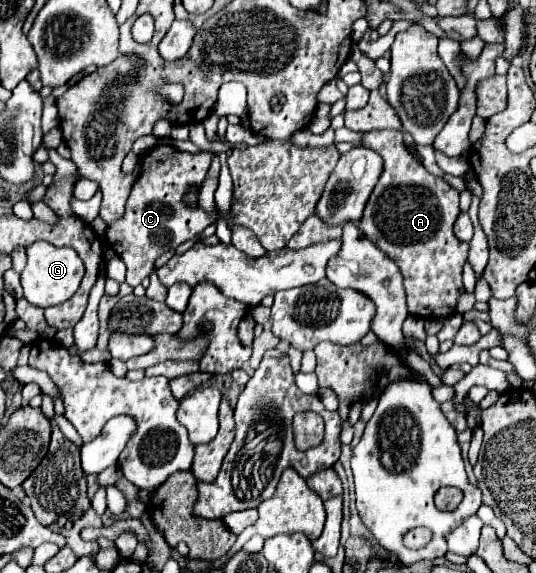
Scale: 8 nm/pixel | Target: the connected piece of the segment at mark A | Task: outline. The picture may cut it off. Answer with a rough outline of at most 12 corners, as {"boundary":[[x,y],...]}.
{"boundary":[[366,132],[384,158],[360,230],[398,264],[408,312],[448,318],[470,248],[458,190]]}

